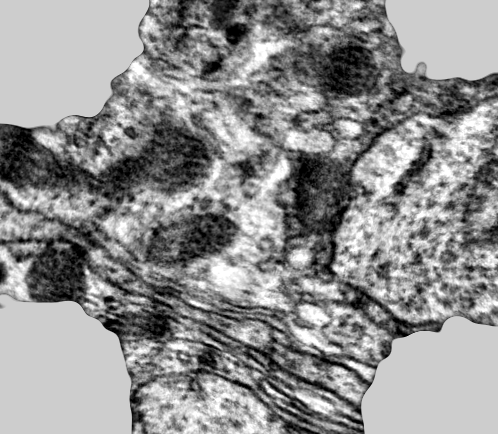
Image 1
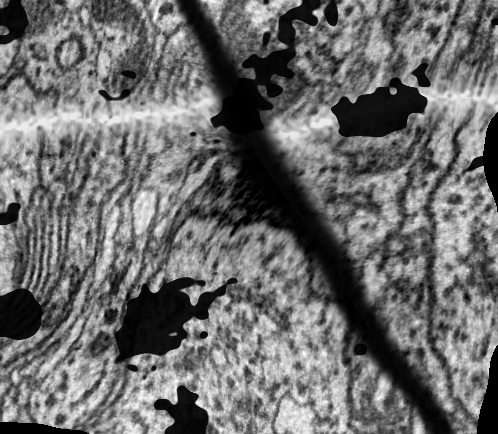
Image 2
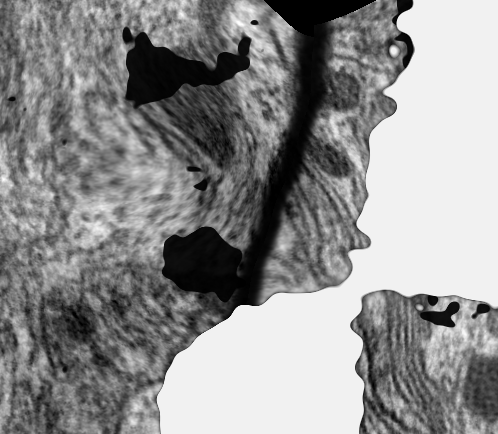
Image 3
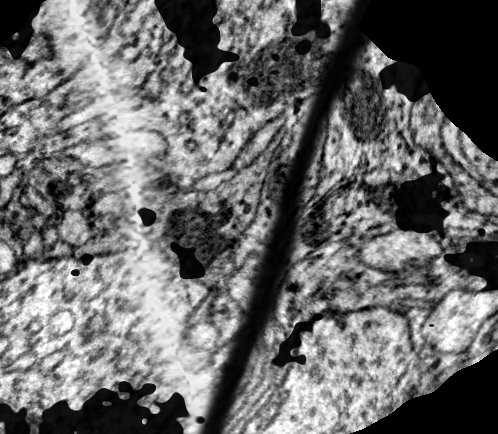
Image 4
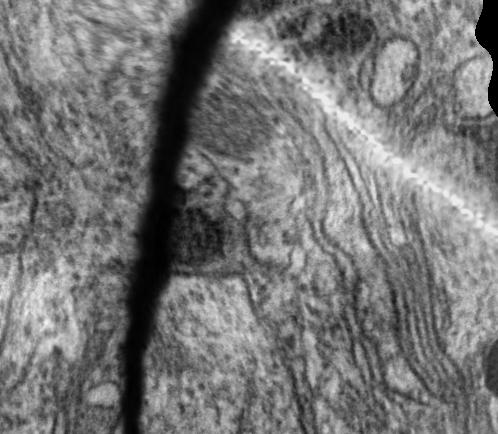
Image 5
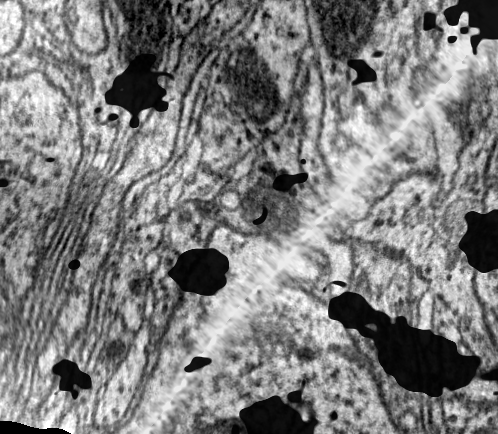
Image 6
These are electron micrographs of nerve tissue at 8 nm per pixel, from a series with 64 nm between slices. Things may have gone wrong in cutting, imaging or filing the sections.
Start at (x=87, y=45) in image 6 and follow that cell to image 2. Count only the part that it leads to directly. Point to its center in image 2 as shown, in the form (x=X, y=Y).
(x=68, y=53)

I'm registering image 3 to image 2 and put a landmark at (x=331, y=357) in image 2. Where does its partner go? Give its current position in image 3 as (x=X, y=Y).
(x=140, y=426)

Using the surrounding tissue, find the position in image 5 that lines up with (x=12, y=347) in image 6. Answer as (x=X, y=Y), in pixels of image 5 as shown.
(x=467, y=396)

